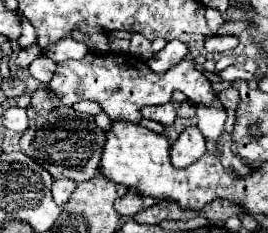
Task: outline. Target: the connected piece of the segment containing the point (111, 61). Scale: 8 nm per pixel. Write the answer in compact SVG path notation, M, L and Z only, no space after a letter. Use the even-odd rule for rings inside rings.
M89 51L79 61L57 63L57 71L49 83L49 89L63 101L63 105L73 107L79 101L95 101L113 121L141 121L141 109L145 105L165 105L175 91L183 91L189 101L211 103L217 95L211 91L211 81L195 67L195 61L185 59L177 67L163 75L153 73L145 61L135 59L131 53L93 53Z

